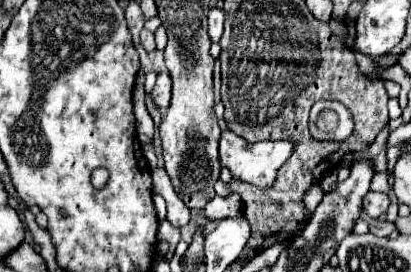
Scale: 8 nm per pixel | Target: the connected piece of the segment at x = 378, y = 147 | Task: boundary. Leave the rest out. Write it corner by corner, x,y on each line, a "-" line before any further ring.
386,125
386,127
378,133
378,139
376,139
368,149
356,153
356,159
360,159
360,157
370,159
370,161
374,163
374,171
376,171
376,173
378,173
378,171
386,171
386,167
388,167
388,157
386,157
386,141
388,141
388,135
390,135
390,127

